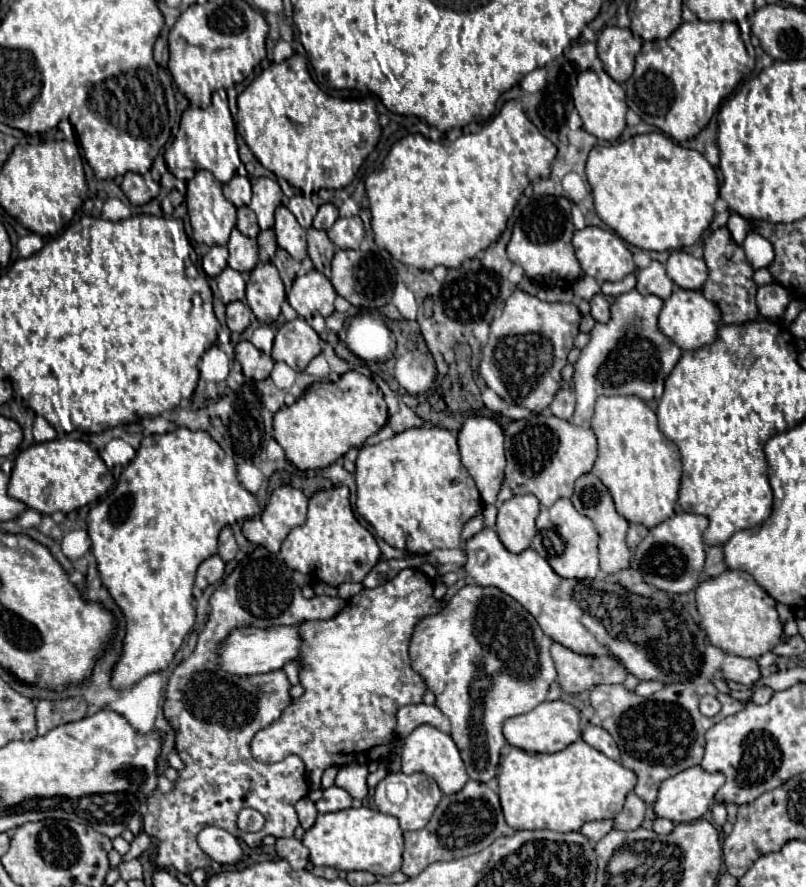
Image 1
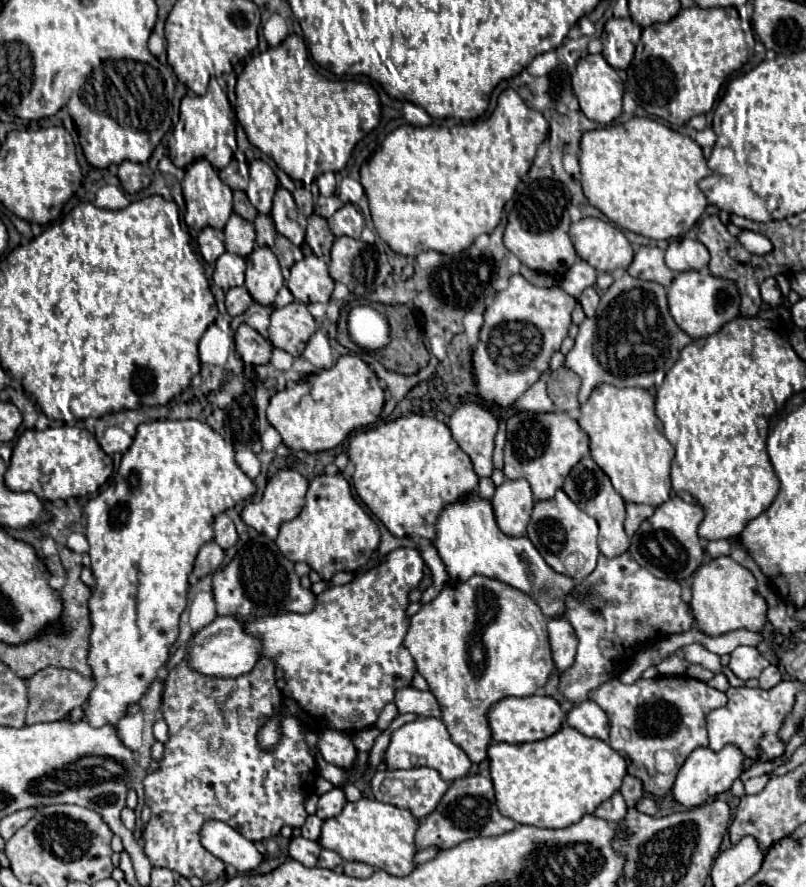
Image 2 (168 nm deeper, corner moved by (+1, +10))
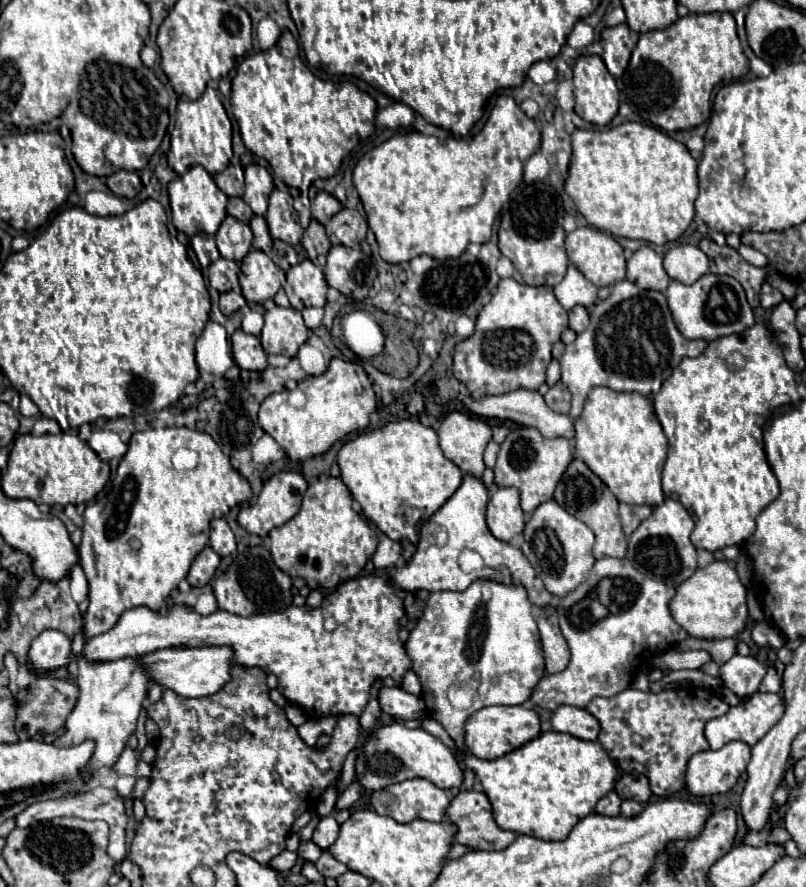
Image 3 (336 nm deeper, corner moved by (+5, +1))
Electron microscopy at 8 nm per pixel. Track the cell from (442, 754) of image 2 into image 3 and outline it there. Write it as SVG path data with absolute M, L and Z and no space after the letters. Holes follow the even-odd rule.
M393 721L389 725L381 725L371 731L365 745L357 753L355 761L357 781L363 789L363 795L385 789L393 783L401 783L405 779L423 777L435 783L439 789L459 787L463 783L463 771L455 759L455 755L431 733L419 729L407 729L403 723Z

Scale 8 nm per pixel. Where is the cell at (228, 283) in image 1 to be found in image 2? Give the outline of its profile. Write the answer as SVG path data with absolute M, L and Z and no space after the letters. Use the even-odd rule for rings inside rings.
M225 252L217 260L217 268L213 272L213 282L221 286L225 292L235 286L243 286L245 280L245 260L241 256L233 256Z

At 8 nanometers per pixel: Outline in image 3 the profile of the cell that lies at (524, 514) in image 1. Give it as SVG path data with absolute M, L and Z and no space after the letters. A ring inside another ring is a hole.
M513 487L497 489L489 497L487 525L489 525L489 531L501 541L511 541L515 535L523 533L525 519L519 505L517 489Z

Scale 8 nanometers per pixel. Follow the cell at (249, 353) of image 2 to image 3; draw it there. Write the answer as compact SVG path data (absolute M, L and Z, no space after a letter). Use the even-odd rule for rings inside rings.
M239 329L231 337L231 349L233 349L233 361L237 363L237 367L247 371L267 369L267 355L261 347L259 337Z

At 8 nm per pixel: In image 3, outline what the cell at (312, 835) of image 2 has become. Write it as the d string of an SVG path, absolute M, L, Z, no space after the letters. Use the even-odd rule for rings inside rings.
M313 841L299 845L299 851L297 851L297 855L299 855L301 859L309 861L309 863L315 863L315 861L321 857L321 853L323 853L323 851L317 849L317 845L313 845Z

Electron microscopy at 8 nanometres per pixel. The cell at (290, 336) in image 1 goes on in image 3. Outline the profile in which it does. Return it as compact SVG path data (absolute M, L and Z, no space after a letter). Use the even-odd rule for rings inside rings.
M273 307L265 313L265 327L261 331L261 343L265 353L295 357L297 349L307 341L309 329L303 317L293 307Z

